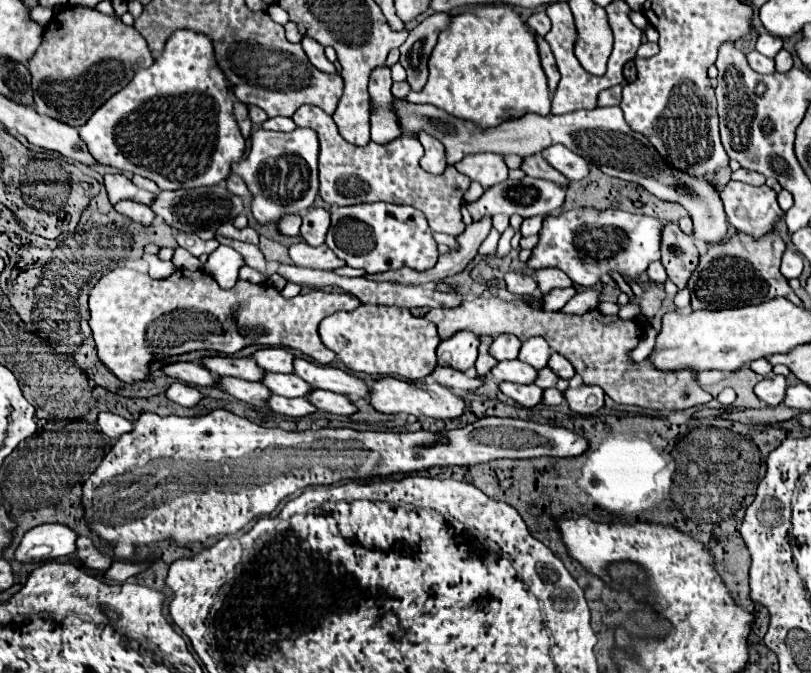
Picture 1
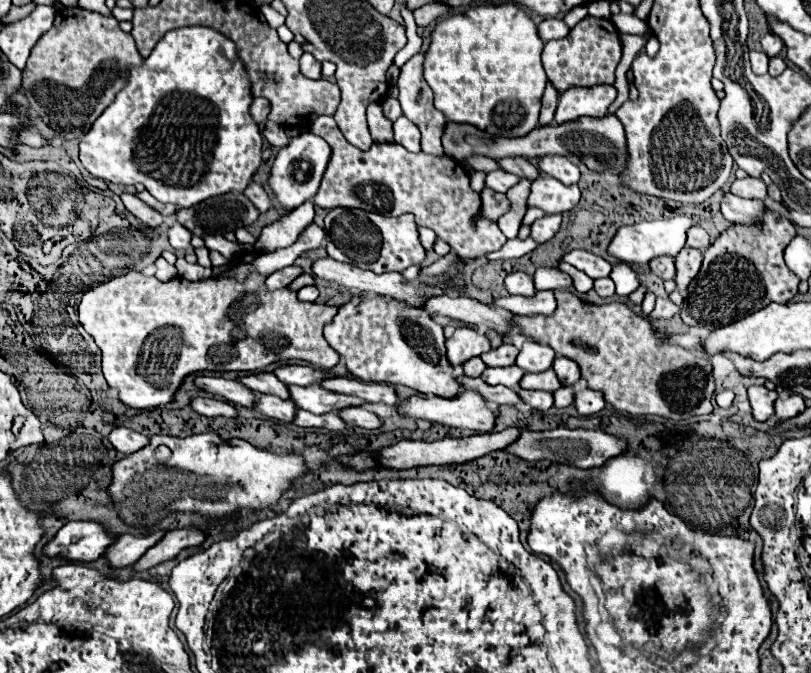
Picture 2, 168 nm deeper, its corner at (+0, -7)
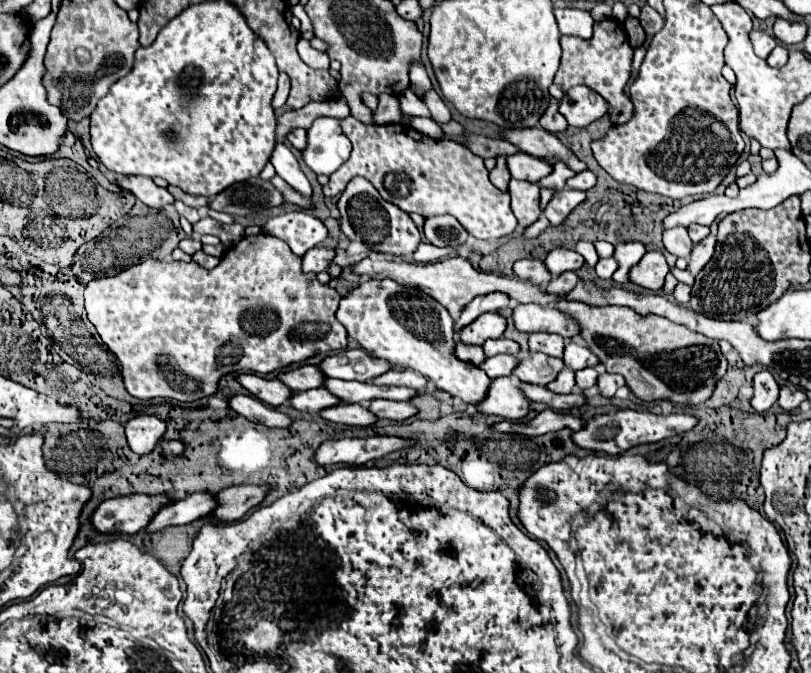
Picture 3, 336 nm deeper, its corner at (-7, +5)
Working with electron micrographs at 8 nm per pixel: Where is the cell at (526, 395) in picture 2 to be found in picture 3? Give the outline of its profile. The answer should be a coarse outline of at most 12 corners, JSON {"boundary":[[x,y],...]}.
{"boundary":[[563,368],[547,388],[555,394],[569,394],[575,386],[575,372]]}

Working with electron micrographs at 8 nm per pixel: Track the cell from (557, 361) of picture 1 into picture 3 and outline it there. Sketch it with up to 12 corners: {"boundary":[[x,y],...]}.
{"boundary":[[565,346],[563,362],[571,370],[599,364],[589,348]]}

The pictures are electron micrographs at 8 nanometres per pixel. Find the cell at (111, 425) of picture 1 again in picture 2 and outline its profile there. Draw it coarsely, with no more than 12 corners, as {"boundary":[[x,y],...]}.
{"boundary":[[128,428],[112,430],[108,440],[122,454],[134,454],[150,442]]}

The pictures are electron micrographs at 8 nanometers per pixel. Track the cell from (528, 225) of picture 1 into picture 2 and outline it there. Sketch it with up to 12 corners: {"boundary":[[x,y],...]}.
{"boundary":[[548,214],[532,224],[532,238],[548,242],[560,230],[562,214]]}

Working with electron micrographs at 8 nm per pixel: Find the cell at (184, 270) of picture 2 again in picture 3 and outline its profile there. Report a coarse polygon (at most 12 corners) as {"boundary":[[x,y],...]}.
{"boundary":[[203,250],[193,254],[199,266],[215,268],[219,264],[217,256],[209,256]]}

